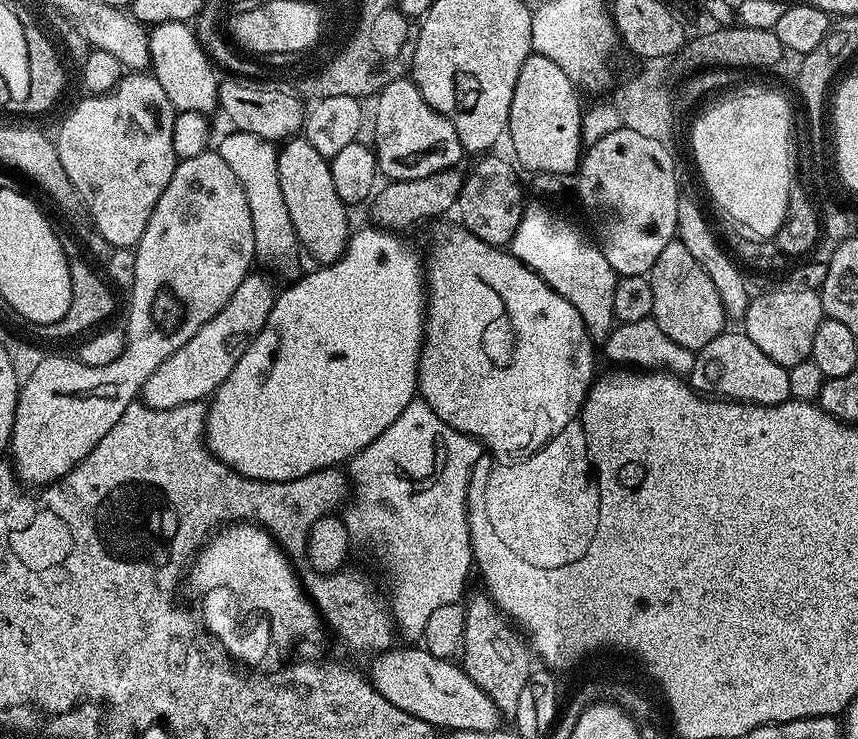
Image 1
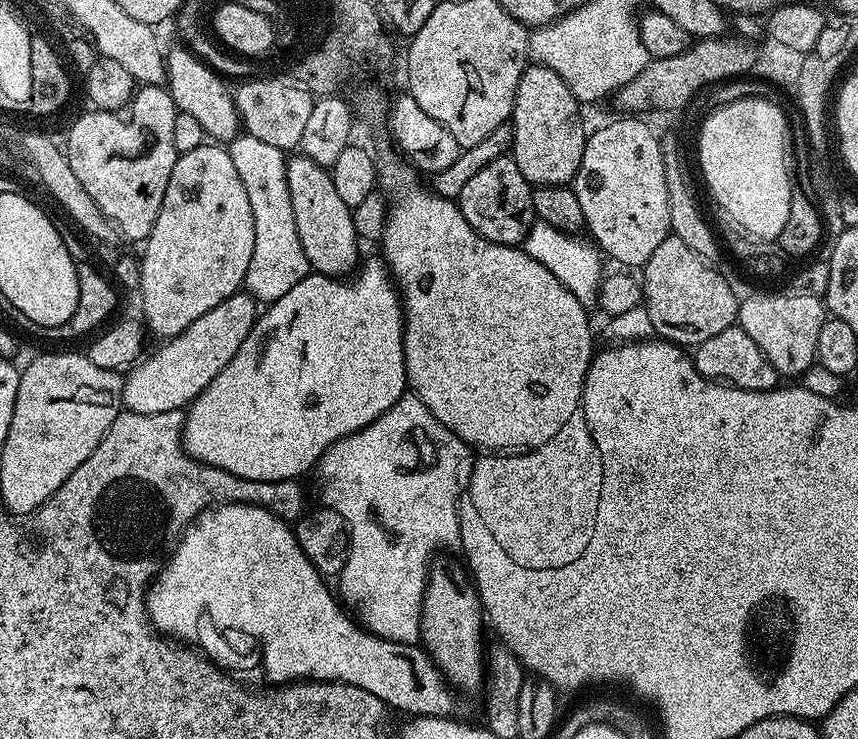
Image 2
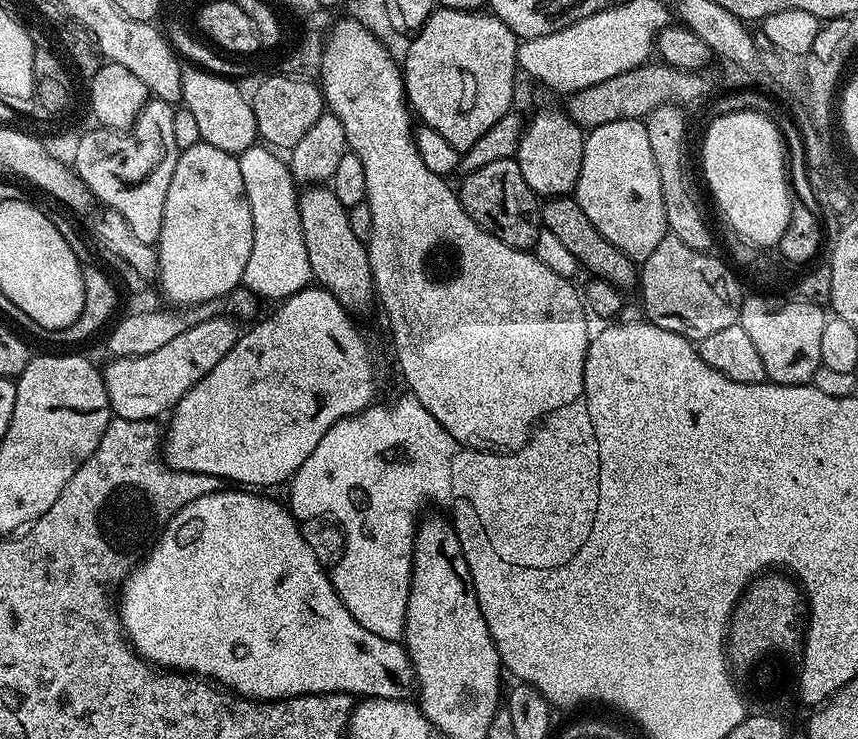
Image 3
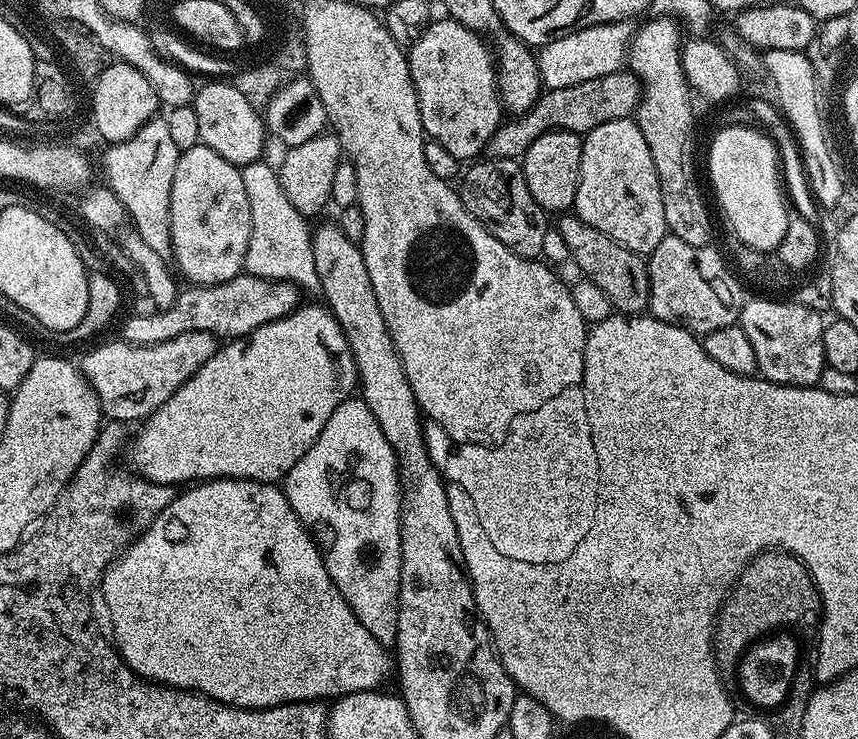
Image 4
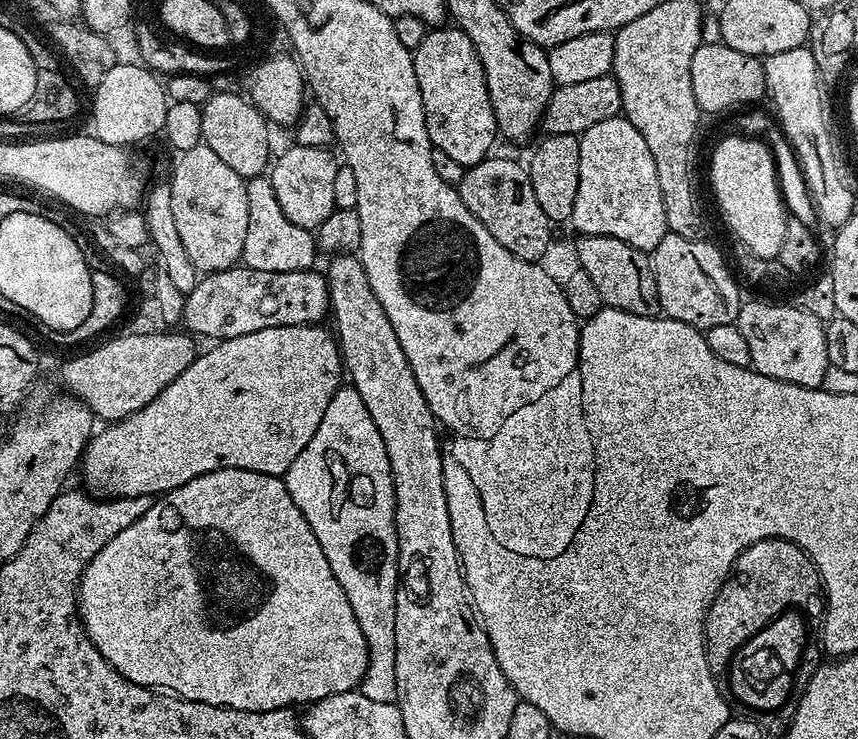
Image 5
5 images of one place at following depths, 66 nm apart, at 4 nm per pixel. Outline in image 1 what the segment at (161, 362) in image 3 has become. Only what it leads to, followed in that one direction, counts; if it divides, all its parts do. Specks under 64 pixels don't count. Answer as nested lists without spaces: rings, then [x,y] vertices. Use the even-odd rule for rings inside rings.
[[[249,274],[230,294],[226,306],[218,310],[207,322],[194,334],[184,346],[174,350],[170,358],[164,362],[148,378],[142,389],[143,403],[152,408],[166,410],[183,404],[204,402],[211,397],[222,382],[234,370],[238,358],[246,350],[246,346],[266,326],[266,318],[272,309],[274,291],[272,284],[264,276]]]

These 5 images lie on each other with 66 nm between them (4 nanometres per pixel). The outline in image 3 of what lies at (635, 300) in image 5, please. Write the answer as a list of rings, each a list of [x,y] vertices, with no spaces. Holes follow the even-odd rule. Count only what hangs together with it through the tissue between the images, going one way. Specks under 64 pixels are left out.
[[[571,195],[549,197],[540,209],[541,225],[554,234],[558,242],[574,255],[577,263],[584,269],[590,270],[593,277],[610,281],[621,288],[632,287],[637,283],[638,270],[635,261],[629,259],[616,246],[606,242],[598,230],[589,222],[585,211],[578,206],[575,197]]]

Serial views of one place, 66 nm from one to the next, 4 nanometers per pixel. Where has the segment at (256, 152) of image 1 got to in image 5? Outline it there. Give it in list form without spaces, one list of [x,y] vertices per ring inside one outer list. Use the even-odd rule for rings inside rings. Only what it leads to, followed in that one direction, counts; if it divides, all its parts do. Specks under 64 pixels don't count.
[[[251,177],[246,186],[250,220],[247,222],[246,238],[243,239],[243,265],[271,273],[309,271],[315,265],[315,256],[318,256],[313,233],[307,228],[295,226],[286,218],[269,177]]]

